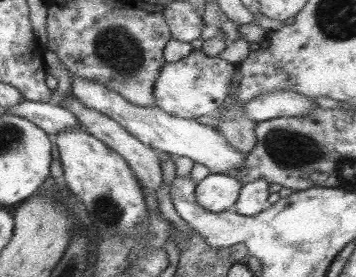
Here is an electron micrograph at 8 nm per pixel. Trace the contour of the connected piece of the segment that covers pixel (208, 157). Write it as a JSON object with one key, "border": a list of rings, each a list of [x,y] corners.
{"border":[[[71,77],[69,92],[81,106],[109,117],[129,135],[136,137],[141,143],[156,151],[165,151],[173,156],[189,157],[193,163],[205,166],[209,173],[213,174],[235,175],[243,171],[245,155],[235,151],[229,143],[225,143],[215,127],[200,124],[195,121],[195,118],[187,119],[169,115],[155,106],[145,108],[129,104],[114,91],[81,77]]]}

